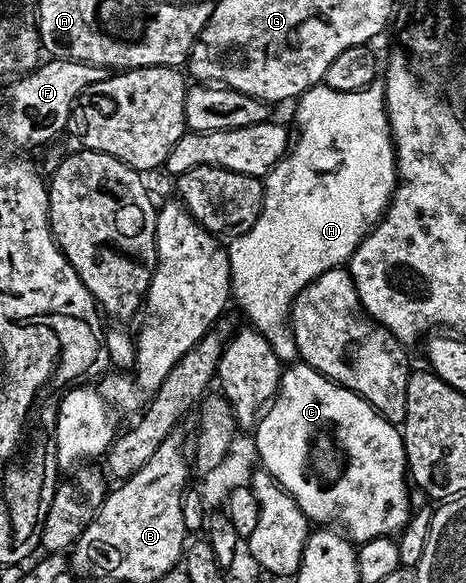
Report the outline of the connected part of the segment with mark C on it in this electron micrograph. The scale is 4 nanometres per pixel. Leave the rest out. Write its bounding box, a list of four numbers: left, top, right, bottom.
[254,362,414,544]

